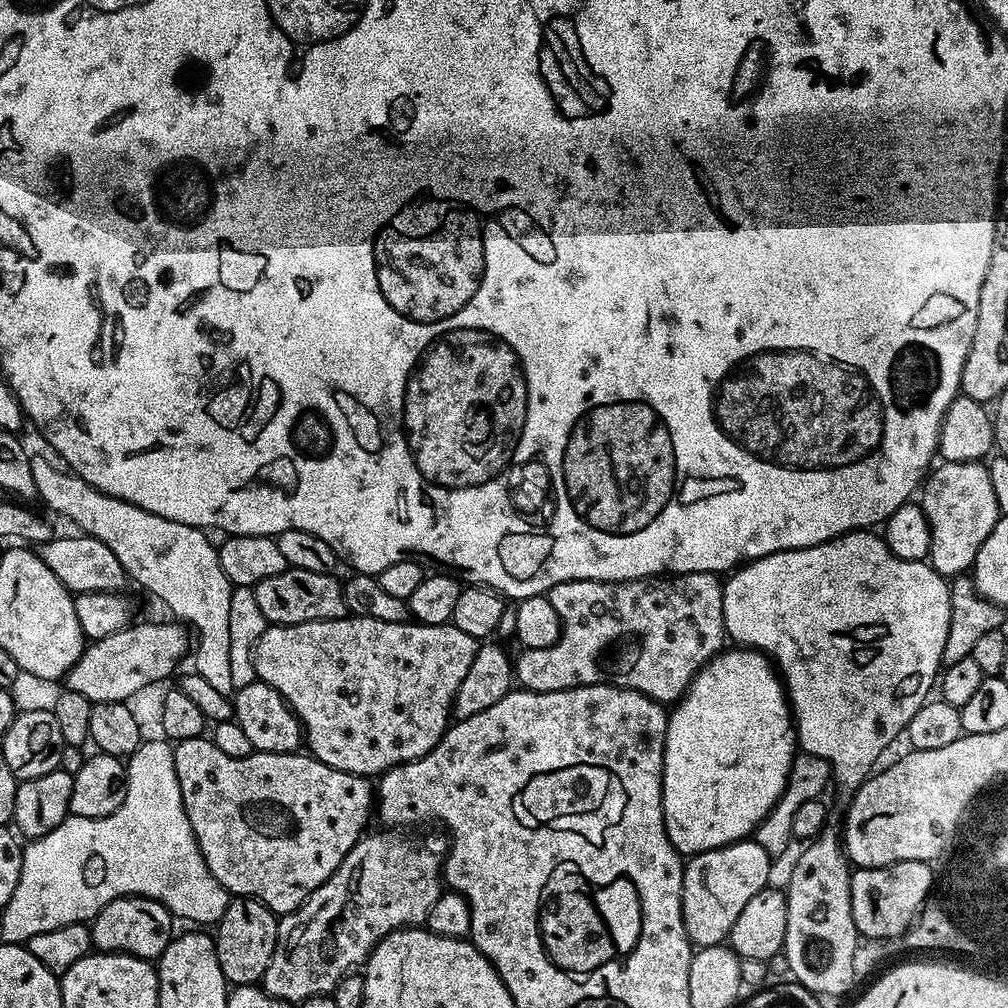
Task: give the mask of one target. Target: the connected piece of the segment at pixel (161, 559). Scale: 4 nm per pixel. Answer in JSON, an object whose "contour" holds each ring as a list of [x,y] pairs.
{"contour":[[[36,454],[30,462],[39,503],[73,520],[81,533],[110,546],[114,558],[118,558],[124,567],[127,579],[141,584],[150,595],[168,604],[169,610],[176,615],[173,617],[194,630],[195,672],[206,678],[206,682],[215,684],[219,692],[231,693],[229,613],[234,585],[222,570],[217,545],[208,541],[209,533],[150,514],[130,502],[99,492],[75,472],[65,470],[55,459],[52,460]]]}

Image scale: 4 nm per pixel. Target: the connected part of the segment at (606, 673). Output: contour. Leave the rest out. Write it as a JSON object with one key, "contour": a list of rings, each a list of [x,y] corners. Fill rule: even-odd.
{"contour":[[[686,572],[683,574],[661,574],[659,576],[647,576],[644,580],[571,580],[570,582],[558,582],[552,585],[552,589],[546,593],[550,606],[558,610],[558,616],[562,625],[560,637],[554,646],[545,648],[524,648],[521,656],[514,660],[514,676],[521,689],[530,692],[557,692],[567,688],[578,686],[590,686],[591,684],[613,684],[619,688],[629,688],[635,692],[646,694],[659,704],[672,706],[680,697],[688,691],[696,673],[717,655],[725,647],[726,633],[724,630],[724,615],[722,614],[722,598],[724,586],[721,577],[714,572]]]}

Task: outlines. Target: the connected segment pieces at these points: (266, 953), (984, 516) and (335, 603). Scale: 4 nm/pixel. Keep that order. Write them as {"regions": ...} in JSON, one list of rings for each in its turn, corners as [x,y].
{"regions":[[[[232,896],[226,906],[226,914],[222,914],[219,924],[214,928],[218,966],[222,966],[222,974],[228,979],[229,985],[256,984],[263,981],[266,966],[270,966],[270,958],[274,958],[276,945],[277,913],[271,912],[261,900],[252,896]]],[[[944,462],[939,466],[941,468],[931,469],[918,503],[932,529],[927,559],[939,576],[951,578],[965,575],[971,569],[982,542],[986,542],[1002,513],[998,510],[998,498],[994,498],[994,486],[990,486],[990,474],[983,463]]],[[[287,568],[282,574],[273,574],[270,578],[262,578],[253,587],[254,598],[265,615],[267,623],[301,624],[302,622],[318,622],[319,620],[341,620],[349,615],[343,583],[331,572],[313,574],[311,570]]]]}

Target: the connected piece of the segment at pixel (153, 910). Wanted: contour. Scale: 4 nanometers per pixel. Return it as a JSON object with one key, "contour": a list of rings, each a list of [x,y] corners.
{"contour":[[[119,896],[91,921],[92,947],[97,952],[128,952],[143,960],[159,961],[172,940],[174,917],[166,906],[146,896]]]}

